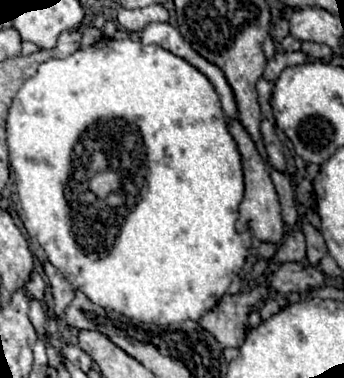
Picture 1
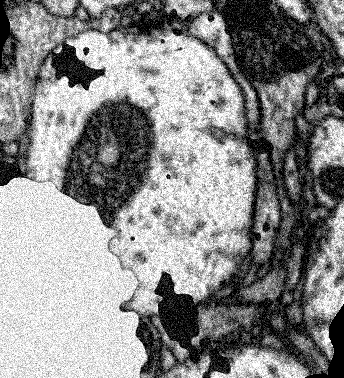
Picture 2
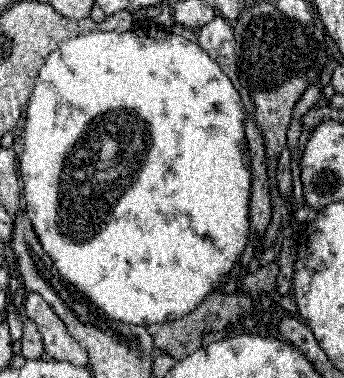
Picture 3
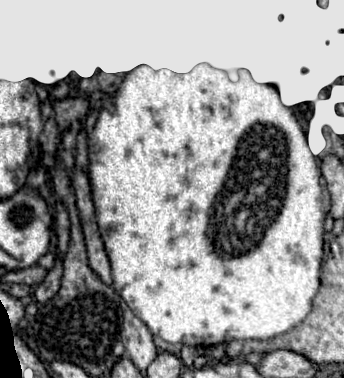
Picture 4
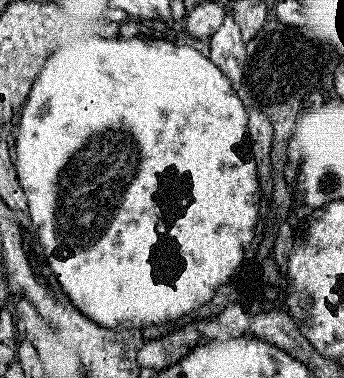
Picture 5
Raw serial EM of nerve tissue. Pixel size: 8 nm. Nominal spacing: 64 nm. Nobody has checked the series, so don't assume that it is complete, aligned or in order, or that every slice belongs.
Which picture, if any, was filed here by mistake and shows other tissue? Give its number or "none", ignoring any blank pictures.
none

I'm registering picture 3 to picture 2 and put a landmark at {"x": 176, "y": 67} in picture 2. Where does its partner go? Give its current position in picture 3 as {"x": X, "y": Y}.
{"x": 183, "y": 73}

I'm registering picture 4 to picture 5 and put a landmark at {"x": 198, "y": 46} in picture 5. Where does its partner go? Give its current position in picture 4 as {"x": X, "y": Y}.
{"x": 166, "y": 344}

